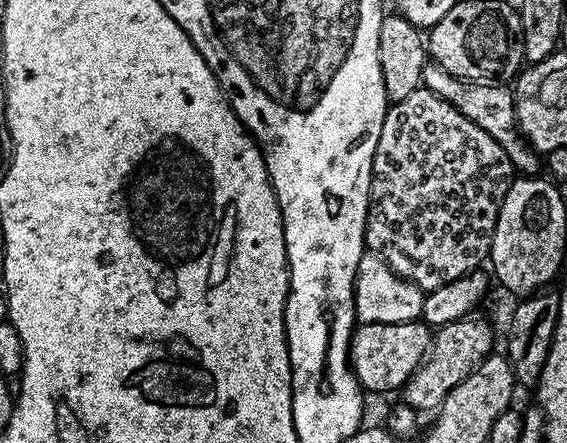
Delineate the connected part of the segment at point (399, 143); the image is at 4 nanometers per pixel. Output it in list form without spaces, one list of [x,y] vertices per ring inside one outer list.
[[[420,86],[417,90],[413,90],[413,94],[409,94],[409,98],[396,100],[388,107],[385,122],[381,126],[381,138],[377,138],[377,150],[373,154],[371,163],[371,197],[367,203],[367,225],[363,235],[366,251],[377,253],[394,270],[396,276],[417,285],[424,293],[430,294],[437,291],[441,286],[466,276],[468,272],[476,271],[482,265],[479,263],[482,260],[484,263],[490,257],[491,239],[495,233],[499,211],[505,194],[511,189],[511,182],[515,175],[516,170],[511,165],[509,154],[505,154],[503,147],[492,136],[485,134],[485,130],[481,130],[477,122],[469,122],[469,118],[465,118],[461,110],[445,102],[445,98],[433,94],[433,90]]]

